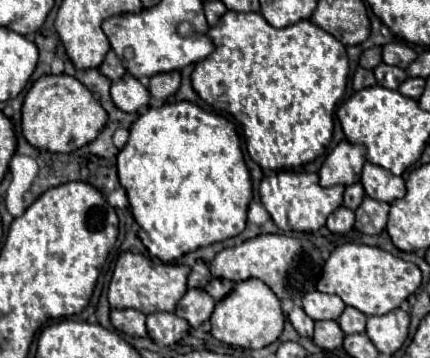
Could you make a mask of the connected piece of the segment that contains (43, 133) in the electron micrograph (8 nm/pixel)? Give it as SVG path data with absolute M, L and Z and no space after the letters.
M43 75L33 83L23 101L23 135L29 145L51 153L71 153L97 139L107 123L107 113L91 91L69 75Z

